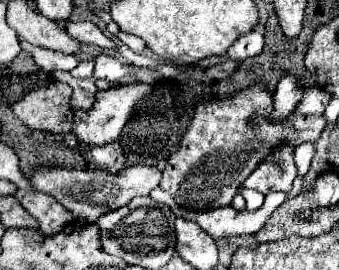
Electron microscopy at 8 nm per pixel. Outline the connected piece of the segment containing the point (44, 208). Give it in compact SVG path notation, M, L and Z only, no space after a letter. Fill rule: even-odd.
M36 190L24 194L20 202L26 212L40 224L40 230L44 230L48 236L62 232L64 226L74 220L74 216L62 204Z

